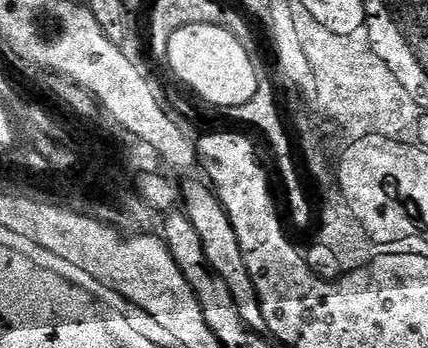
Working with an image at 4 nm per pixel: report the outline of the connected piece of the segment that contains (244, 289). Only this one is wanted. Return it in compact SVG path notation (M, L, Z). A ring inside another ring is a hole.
M185 182L183 184L182 210L188 216L190 225L198 229L198 237L202 237L202 247L206 249L208 260L228 286L228 292L232 294L232 299L236 302L236 308L240 316L244 318L244 322L253 329L263 328L266 323L264 309L260 304L260 297L256 292L250 269L246 267L242 245L238 243L238 233L234 231L228 210L220 204L215 190L207 182L204 183L187 184Z

